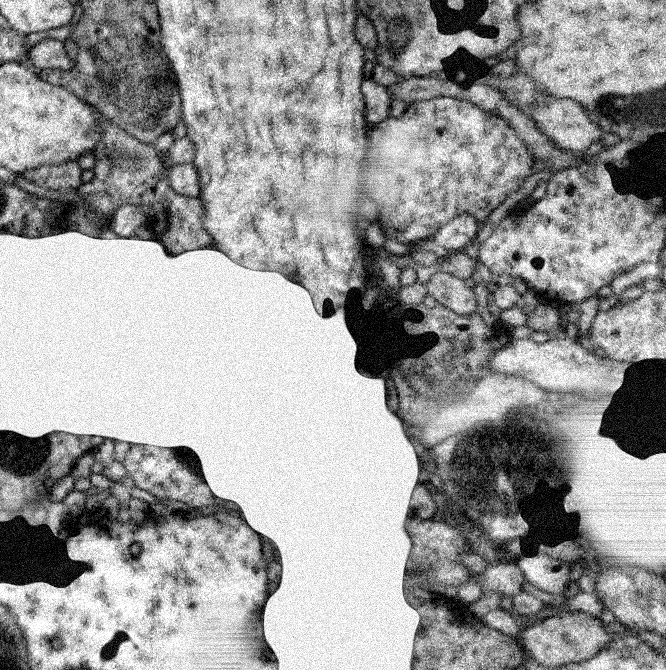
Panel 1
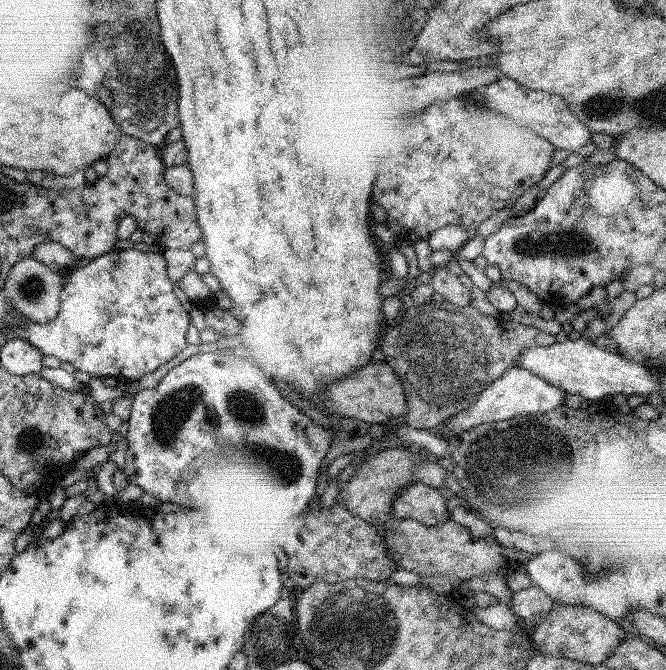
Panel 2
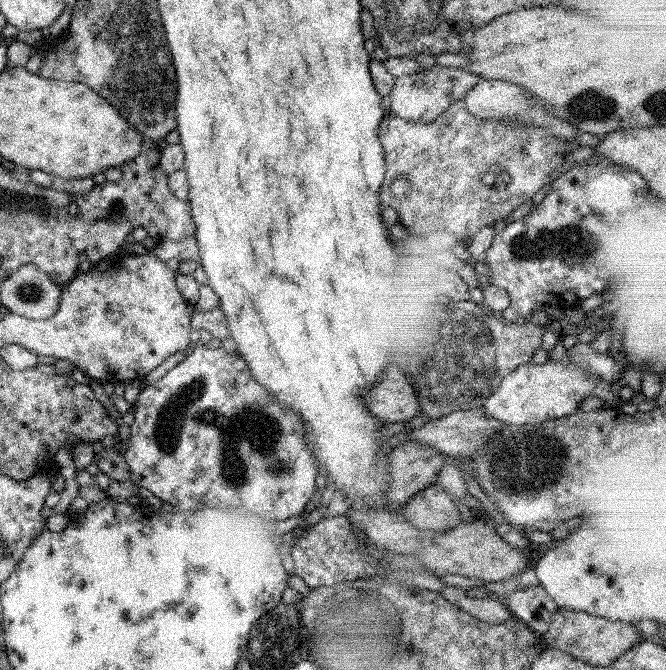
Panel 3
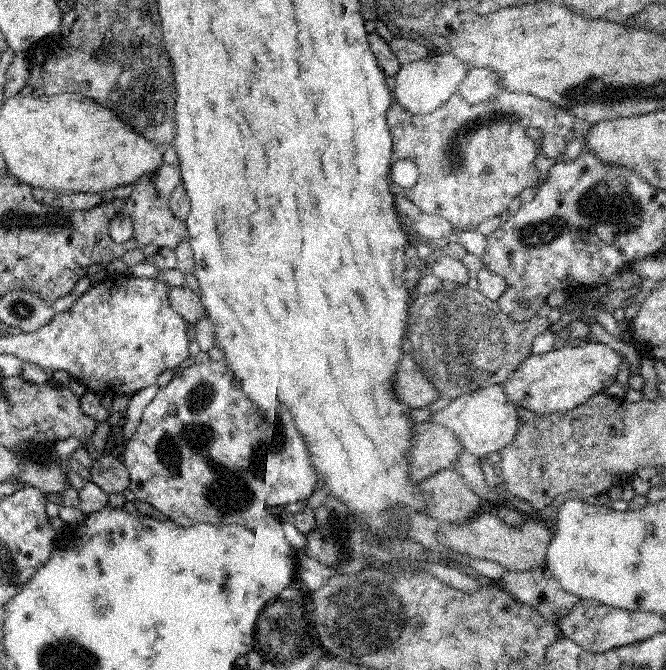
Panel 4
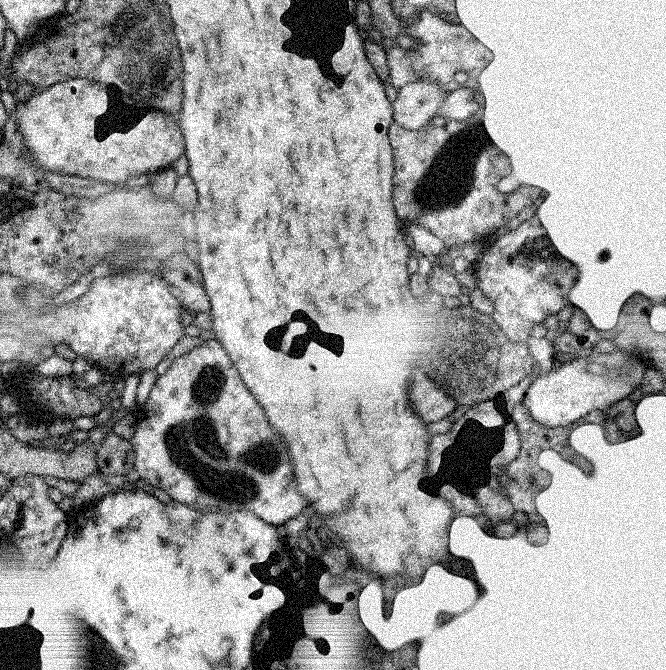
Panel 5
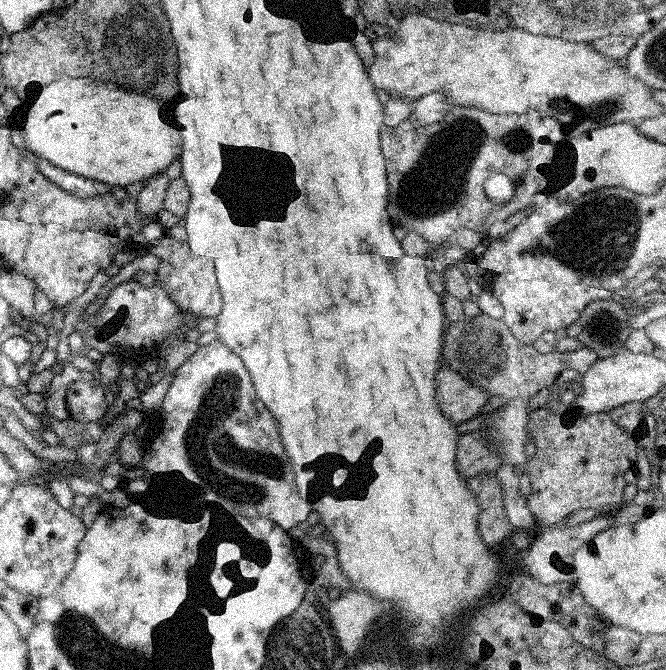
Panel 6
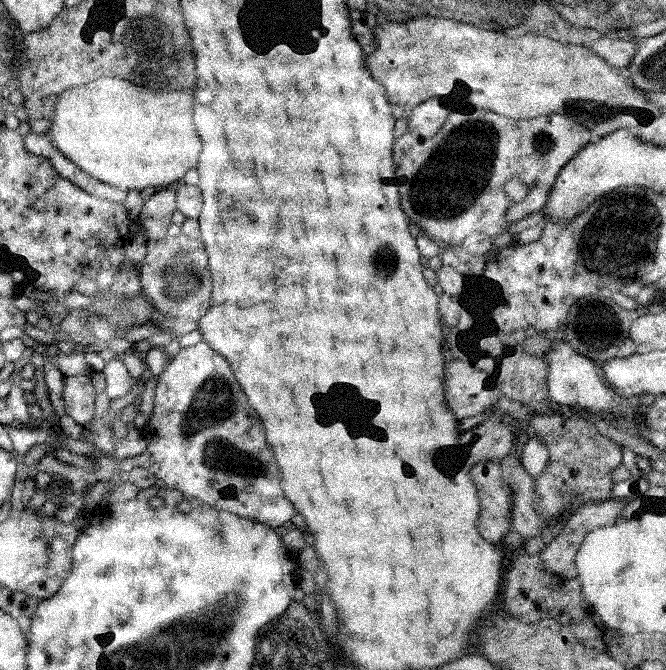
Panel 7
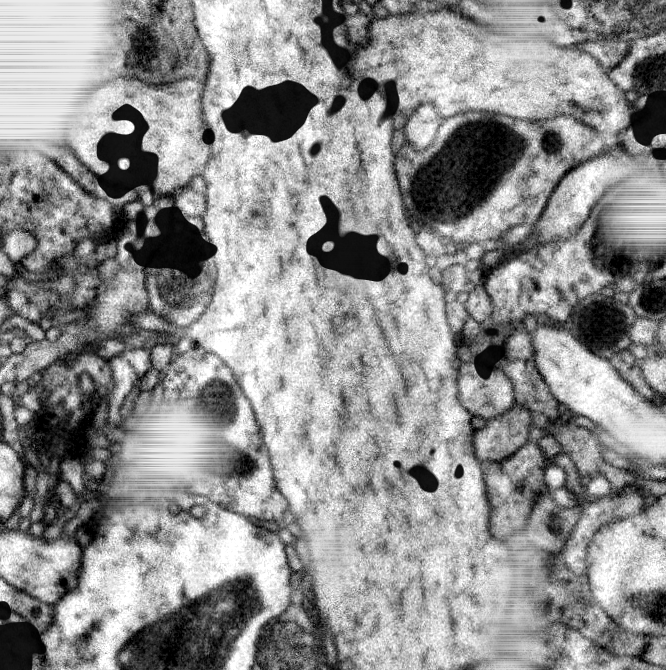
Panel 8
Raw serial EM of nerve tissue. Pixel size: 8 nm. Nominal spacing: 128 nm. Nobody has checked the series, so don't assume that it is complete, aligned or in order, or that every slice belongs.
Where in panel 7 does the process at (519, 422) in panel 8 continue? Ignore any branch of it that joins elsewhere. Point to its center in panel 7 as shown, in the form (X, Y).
(493, 441)

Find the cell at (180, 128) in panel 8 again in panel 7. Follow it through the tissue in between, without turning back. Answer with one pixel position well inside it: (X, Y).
(130, 137)

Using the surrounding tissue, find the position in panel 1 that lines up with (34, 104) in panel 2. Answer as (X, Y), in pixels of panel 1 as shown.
(34, 104)

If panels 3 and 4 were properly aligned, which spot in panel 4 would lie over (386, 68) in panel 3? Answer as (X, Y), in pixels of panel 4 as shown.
(389, 54)

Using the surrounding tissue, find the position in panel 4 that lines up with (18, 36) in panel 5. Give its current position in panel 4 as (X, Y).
(15, 50)

